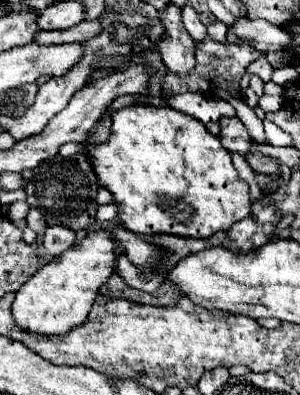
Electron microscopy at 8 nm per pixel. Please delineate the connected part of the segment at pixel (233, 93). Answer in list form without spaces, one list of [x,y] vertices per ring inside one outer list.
[[[205,38],[201,44],[195,44],[195,56],[197,56],[197,66],[187,76],[187,80],[179,80],[171,72],[167,72],[167,76],[165,76],[165,94],[167,96],[173,96],[173,94],[179,94],[179,92],[199,92],[199,94],[205,94],[209,98],[215,96],[215,98],[227,100],[237,110],[239,120],[249,130],[249,136],[255,142],[267,142],[265,140],[265,132],[263,132],[263,122],[243,102],[241,88],[239,88],[239,80],[241,80],[247,64],[253,62],[253,60],[257,60],[259,58],[259,52],[251,44],[241,42],[241,40],[235,42],[235,44],[229,44],[229,42],[213,42],[211,38]]]

